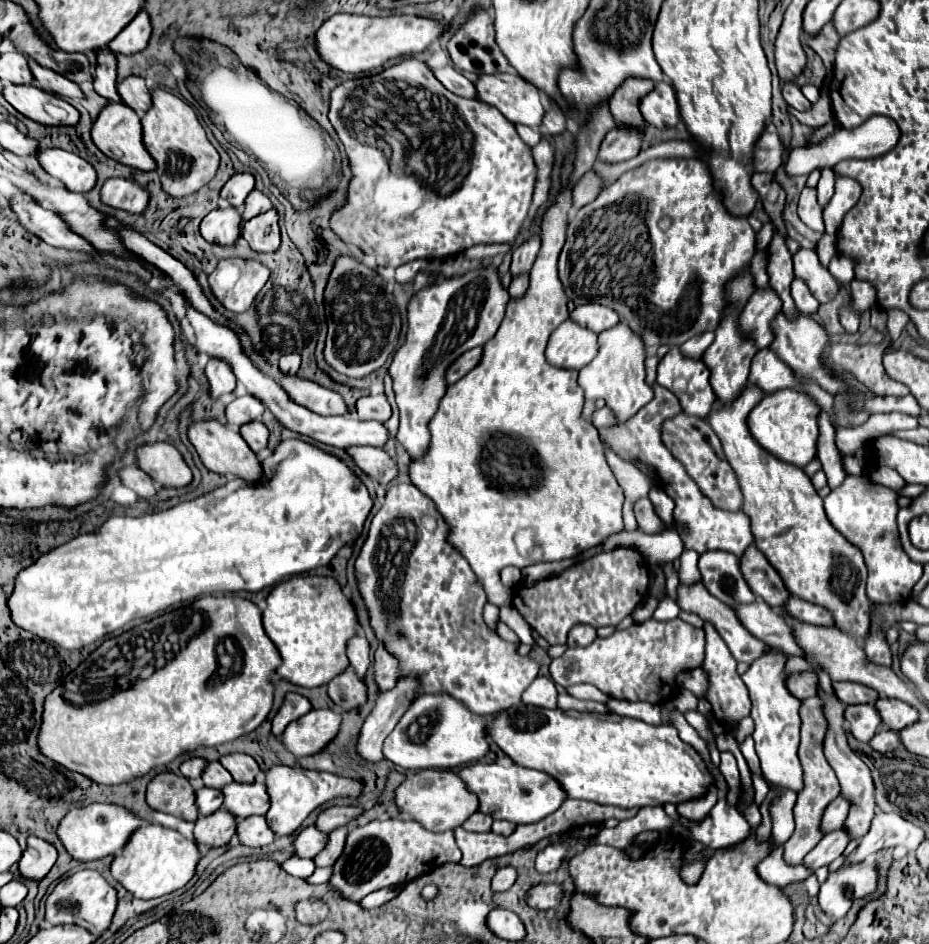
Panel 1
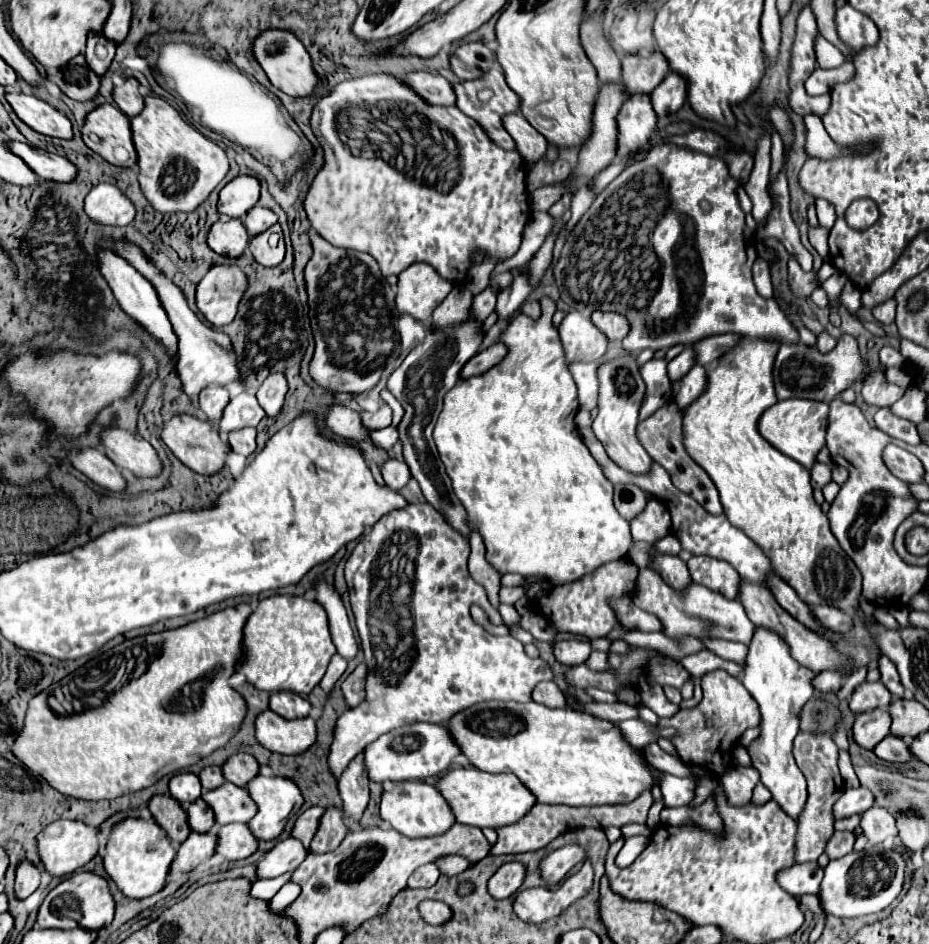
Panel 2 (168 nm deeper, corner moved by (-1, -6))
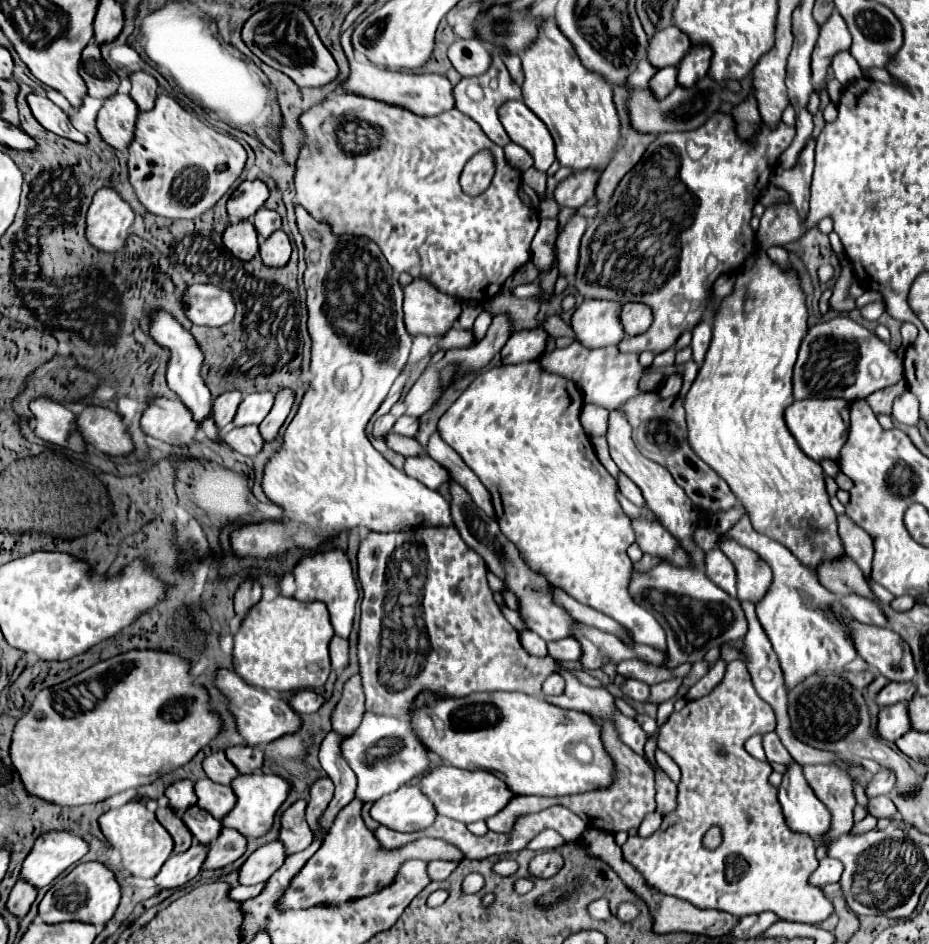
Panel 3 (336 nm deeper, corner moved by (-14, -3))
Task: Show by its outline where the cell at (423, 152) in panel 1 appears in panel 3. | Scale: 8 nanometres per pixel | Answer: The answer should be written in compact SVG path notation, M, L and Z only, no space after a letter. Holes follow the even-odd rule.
M340 91L340 93L334 93L332 97L324 99L320 105L314 105L310 111L306 111L302 117L300 117L300 123L302 121L322 121L320 129L322 129L322 135L326 139L324 141L310 141L310 135L308 135L308 143L318 143L320 145L320 155L306 155L306 149L300 151L300 157L298 157L298 167L296 167L296 201L310 211L310 215L316 219L316 221L322 221L322 223L328 223L332 233L336 235L358 235L358 237L368 237L372 239L384 253L384 257L388 259L388 263L392 265L392 269L396 273L410 273L412 277L424 277L428 281L432 281L440 291L446 291L448 295L456 295L458 299L464 299L464 301L478 301L478 303L488 303L490 297L494 297L500 287L504 285L504 281L518 269L522 267L524 263L530 261L530 243L538 231L538 225L540 225L540 219L538 219L538 211L530 205L524 205L524 201L520 199L518 195L518 189L520 189L520 181L522 181L522 171L518 171L516 167L512 167L508 163L508 159L504 157L504 149L494 145L486 135L484 131L480 131L480 125L470 119L468 115L464 115L462 111L444 111L440 115L434 115L434 117L420 117L412 111L404 111L402 107L388 107L388 103L380 103L376 99L364 99L362 95L352 95L352 93L346 93L346 91ZM482 149L490 149L496 157L496 175L492 179L492 185L488 187L488 193L482 193L478 197L468 197L462 187L460 187L460 173L466 165L466 161L482 151Z

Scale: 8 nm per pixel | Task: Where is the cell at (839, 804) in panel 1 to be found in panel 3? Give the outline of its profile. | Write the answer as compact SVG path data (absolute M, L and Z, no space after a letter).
M886 769L878 771L866 785L866 797L880 797L880 795L888 795L894 789L894 775Z

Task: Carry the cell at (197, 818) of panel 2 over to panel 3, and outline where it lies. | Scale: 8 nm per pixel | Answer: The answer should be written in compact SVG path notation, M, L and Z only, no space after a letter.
M194 805L190 807L184 815L182 815L186 827L192 831L194 839L200 843L212 843L216 839L216 835L220 835L222 827L220 821L214 819L212 815L208 815L208 811L202 811L202 807Z

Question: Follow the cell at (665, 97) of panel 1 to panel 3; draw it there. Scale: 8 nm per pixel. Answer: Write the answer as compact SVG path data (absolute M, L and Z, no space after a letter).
M692 47L678 65L678 85L682 89L688 89L694 87L700 79L704 79L704 75L708 75L710 57L712 51L708 47Z

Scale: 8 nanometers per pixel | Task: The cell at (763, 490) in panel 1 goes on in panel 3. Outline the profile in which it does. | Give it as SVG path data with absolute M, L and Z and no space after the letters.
M764 253L748 259L738 271L734 293L722 301L714 317L714 337L700 373L684 399L684 407L692 451L728 483L746 509L752 527L784 543L796 559L816 571L824 559L836 559L836 555L846 555L846 551L836 531L836 513L828 501L824 471L820 463L808 459L800 447L796 447L784 423L784 409L794 403L792 367L800 341L808 329L806 319L806 297L798 287L796 271L782 271Z

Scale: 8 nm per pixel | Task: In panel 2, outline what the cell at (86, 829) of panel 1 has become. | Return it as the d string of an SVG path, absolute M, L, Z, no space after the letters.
M57 820L57 822L49 824L37 836L37 852L43 862L43 870L51 878L57 878L57 876L65 876L65 874L71 874L73 870L81 868L97 854L97 850L99 850L97 836L99 836L97 828L89 828L87 824L83 824L79 820Z

